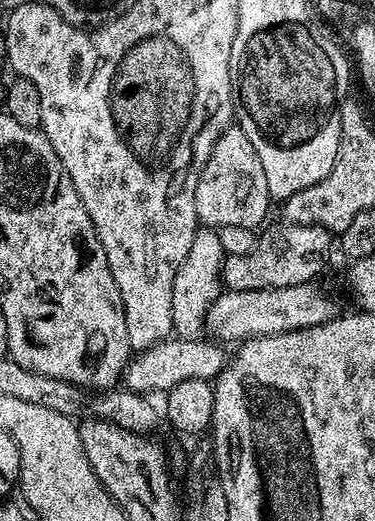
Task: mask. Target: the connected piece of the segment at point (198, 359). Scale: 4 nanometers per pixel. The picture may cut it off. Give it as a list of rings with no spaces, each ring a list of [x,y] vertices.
[[[167,339],[141,350],[126,367],[125,388],[143,395],[155,395],[154,393],[162,395],[176,383],[184,383],[184,379],[210,381],[217,377],[219,371],[226,365],[228,353],[222,350],[225,348],[221,344],[215,343],[213,340],[210,340],[211,342],[206,340]]]

